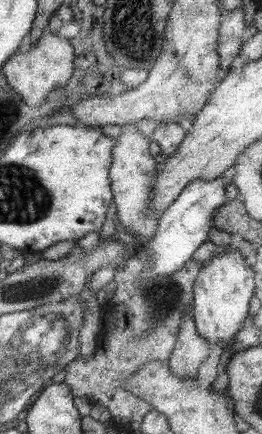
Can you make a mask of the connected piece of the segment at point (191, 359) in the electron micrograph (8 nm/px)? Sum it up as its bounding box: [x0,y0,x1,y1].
[168,317,209,377]

